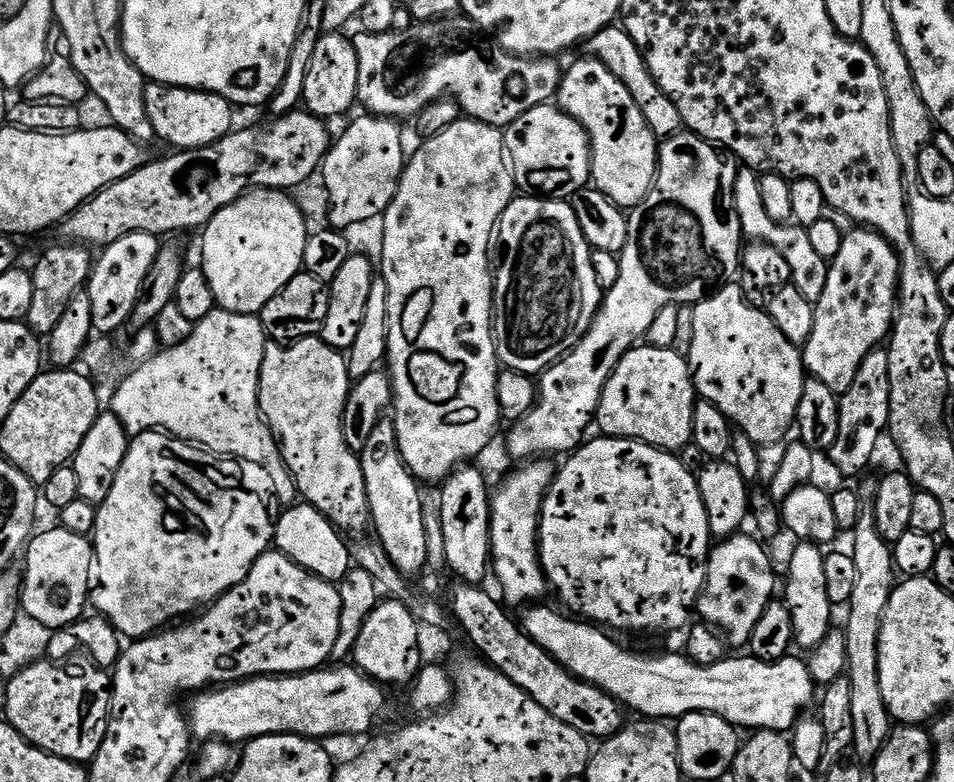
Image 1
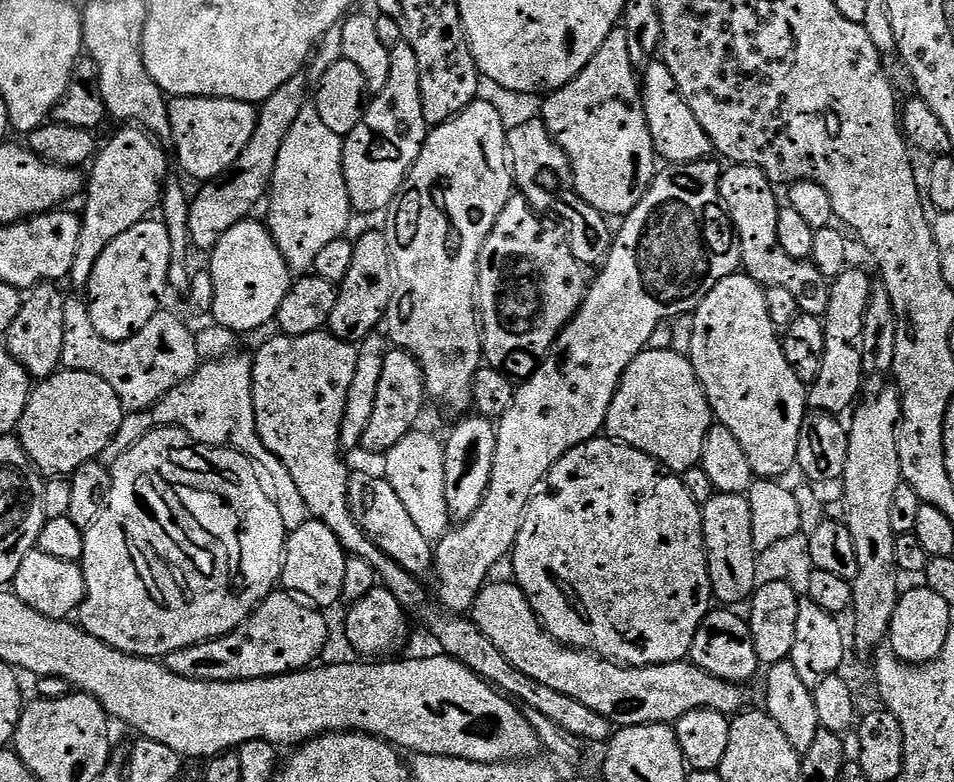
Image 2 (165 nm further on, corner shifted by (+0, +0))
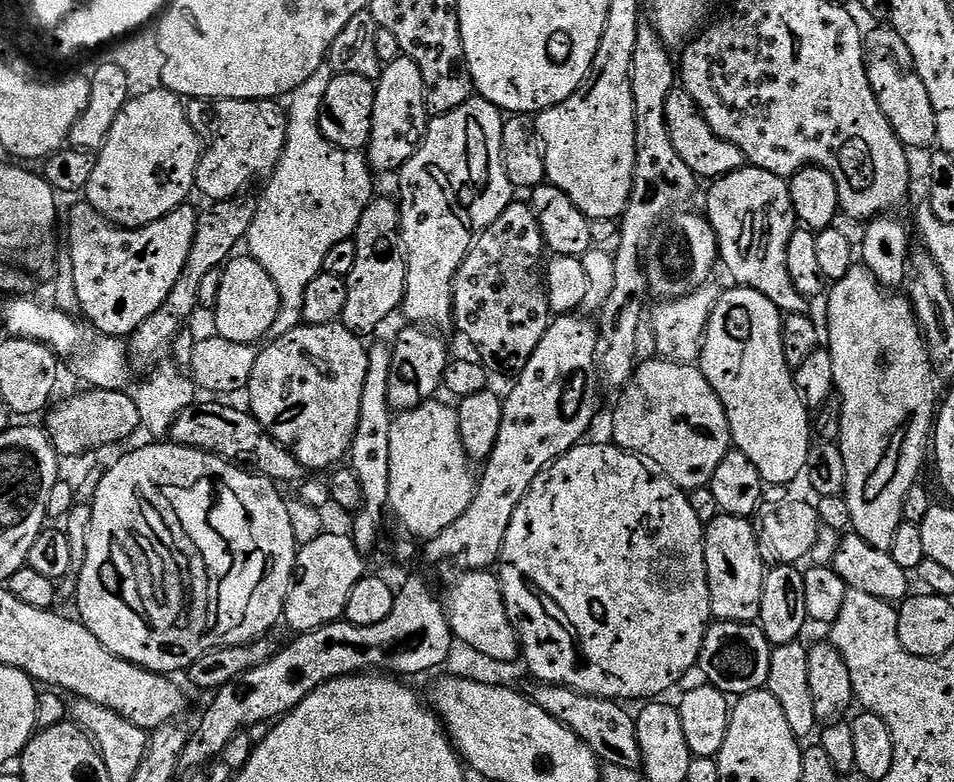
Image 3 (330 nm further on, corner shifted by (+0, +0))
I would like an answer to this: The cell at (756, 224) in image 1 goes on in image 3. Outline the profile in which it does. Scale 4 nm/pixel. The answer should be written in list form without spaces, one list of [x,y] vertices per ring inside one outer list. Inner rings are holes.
[[[745,166],[725,176],[718,176],[707,185],[708,209],[706,215],[712,229],[716,231],[718,256],[725,268],[733,276],[735,283],[741,288],[758,290],[782,314],[805,314],[809,311],[809,297],[803,296],[794,286],[790,278],[790,270],[786,262],[786,252],[790,246],[790,238],[796,232],[798,221],[796,211],[790,202],[788,180],[783,176],[775,176],[761,168]]]

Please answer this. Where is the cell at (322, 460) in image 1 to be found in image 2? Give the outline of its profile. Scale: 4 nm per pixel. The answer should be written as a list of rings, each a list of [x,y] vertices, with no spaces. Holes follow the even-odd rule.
[[[324,330],[311,332],[305,336],[281,334],[275,336],[270,342],[266,342],[262,347],[255,349],[254,352],[252,401],[254,402],[256,432],[260,435],[261,442],[284,463],[286,470],[290,470],[290,478],[294,478],[298,490],[302,493],[302,498],[306,498],[309,517],[320,521],[328,528],[331,535],[339,538],[341,546],[349,556],[365,559],[376,572],[379,583],[388,588],[390,594],[394,594],[394,598],[398,598],[405,613],[420,612],[421,618],[432,631],[433,638],[440,643],[439,651],[443,655],[451,656],[453,660],[462,662],[462,666],[466,666],[471,672],[487,680],[493,688],[507,694],[524,708],[538,710],[538,714],[546,714],[546,718],[550,718],[550,722],[558,722],[558,726],[562,726],[562,730],[566,730],[570,734],[578,734],[578,738],[598,745],[603,745],[611,740],[614,726],[609,720],[602,718],[602,714],[590,710],[590,706],[582,706],[582,702],[578,702],[566,694],[558,694],[558,690],[553,690],[551,686],[542,686],[542,682],[534,682],[534,678],[522,674],[522,670],[518,670],[518,666],[510,666],[510,662],[506,662],[506,658],[502,658],[502,650],[498,650],[498,646],[494,646],[494,642],[490,642],[490,638],[486,638],[486,634],[482,634],[482,630],[476,625],[475,620],[464,614],[441,610],[439,607],[436,607],[437,609],[428,608],[428,596],[424,593],[423,586],[420,585],[423,583],[400,568],[395,561],[380,550],[355,521],[347,498],[350,468],[340,461],[340,452],[342,453],[340,427],[342,426],[342,414],[346,410],[346,398],[350,394],[350,382],[354,382],[356,373],[356,354],[357,349],[353,345]]]

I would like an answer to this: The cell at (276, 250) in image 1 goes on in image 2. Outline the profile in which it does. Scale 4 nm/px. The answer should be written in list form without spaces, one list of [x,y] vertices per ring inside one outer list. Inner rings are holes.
[[[249,218],[226,230],[218,246],[210,253],[210,271],[214,278],[214,306],[211,314],[219,327],[237,334],[258,330],[258,326],[273,323],[282,298],[294,283],[286,258],[278,250],[268,232],[267,223]]]

